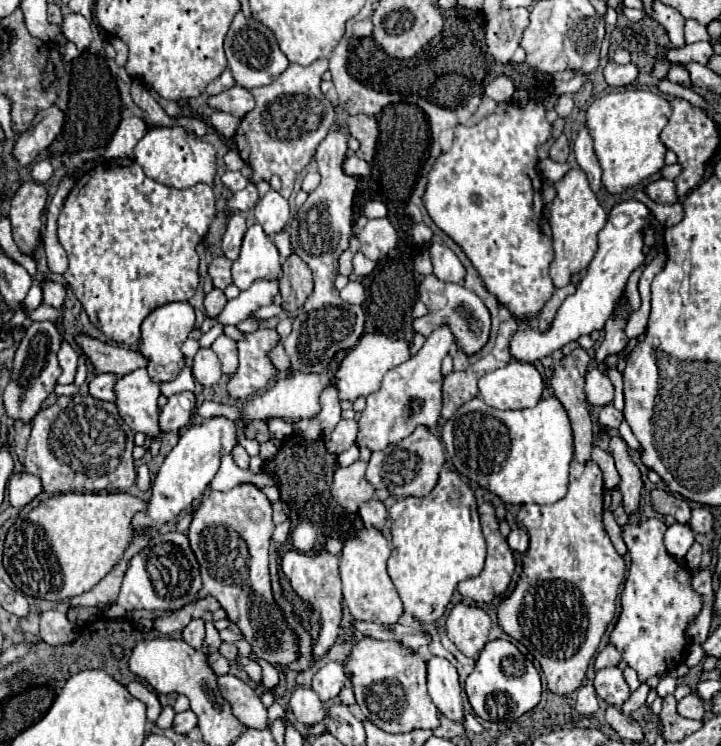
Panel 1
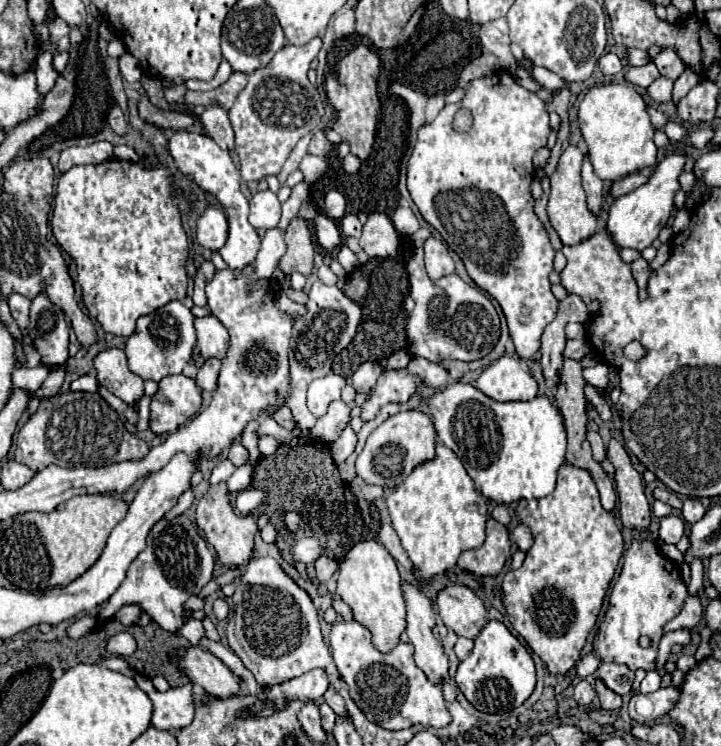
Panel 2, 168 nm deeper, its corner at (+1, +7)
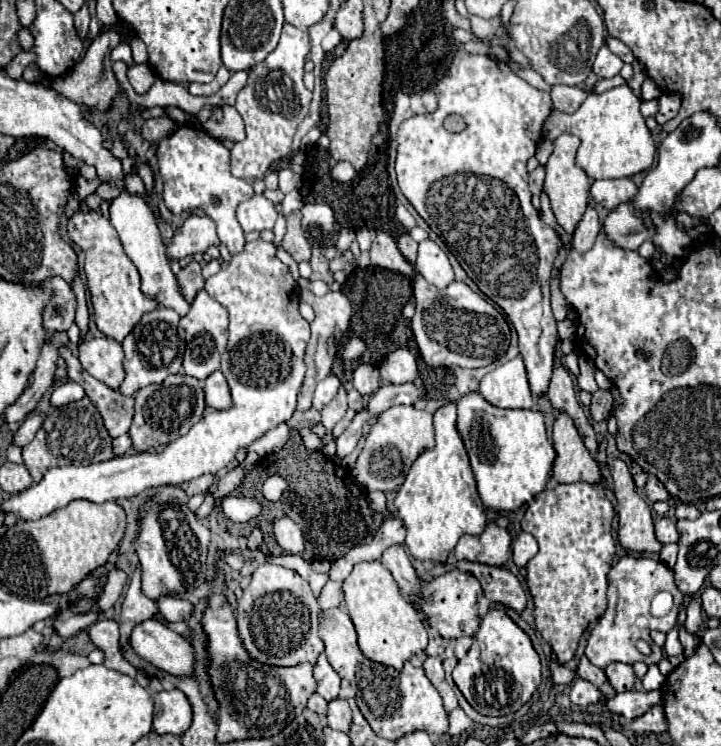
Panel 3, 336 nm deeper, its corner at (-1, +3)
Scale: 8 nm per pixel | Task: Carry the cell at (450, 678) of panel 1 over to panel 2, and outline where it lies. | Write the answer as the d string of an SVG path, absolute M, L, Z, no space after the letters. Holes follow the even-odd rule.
M413 583L403 587L403 597L407 603L407 637L415 645L415 665L433 685L441 685L449 679L449 657L445 655L441 641L431 633L435 625L431 601Z

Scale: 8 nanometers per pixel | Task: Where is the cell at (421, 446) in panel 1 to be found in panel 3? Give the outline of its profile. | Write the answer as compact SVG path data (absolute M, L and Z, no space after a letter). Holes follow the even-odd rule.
M393 405L379 415L379 419L371 425L371 431L365 439L365 445L357 457L357 463L351 471L353 481L363 491L393 491L401 487L413 459L425 449L433 447L433 415L429 411L415 409L413 405Z

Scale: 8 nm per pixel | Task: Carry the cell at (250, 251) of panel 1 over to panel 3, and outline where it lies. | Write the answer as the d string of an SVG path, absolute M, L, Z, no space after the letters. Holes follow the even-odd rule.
M179 127L175 133L159 141L157 161L163 179L165 207L175 215L179 215L181 211L203 209L215 221L219 241L229 249L229 253L233 255L241 251L241 247L245 245L245 233L235 219L235 209L241 201L253 195L253 187L245 179L237 179L231 175L229 149L221 141L207 135L207 131L203 129Z

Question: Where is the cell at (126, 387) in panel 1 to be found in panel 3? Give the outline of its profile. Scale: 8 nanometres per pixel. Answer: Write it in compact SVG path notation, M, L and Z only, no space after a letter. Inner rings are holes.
M83 339L79 343L79 361L85 371L107 383L111 389L117 389L125 377L121 367L121 345L115 339Z

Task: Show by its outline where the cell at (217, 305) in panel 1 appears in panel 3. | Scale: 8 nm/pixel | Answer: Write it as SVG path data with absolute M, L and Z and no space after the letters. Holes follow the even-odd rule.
M191 261L189 265L181 267L181 271L177 273L177 281L181 287L181 295L185 297L187 303L191 303L193 295L197 295L197 291L205 285L205 279L201 275L201 265L197 261Z

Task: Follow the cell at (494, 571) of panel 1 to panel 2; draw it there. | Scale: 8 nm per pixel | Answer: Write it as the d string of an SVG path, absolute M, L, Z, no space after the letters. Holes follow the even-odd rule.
M493 517L487 519L487 539L483 547L475 551L465 551L459 557L457 567L475 577L495 577L503 571L509 557L509 533L505 525L497 523Z

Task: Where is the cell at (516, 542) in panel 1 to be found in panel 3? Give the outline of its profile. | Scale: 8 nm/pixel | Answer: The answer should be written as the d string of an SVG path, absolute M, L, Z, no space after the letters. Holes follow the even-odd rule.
M521 533L513 543L513 561L517 567L525 567L531 557L537 553L537 541L529 533Z

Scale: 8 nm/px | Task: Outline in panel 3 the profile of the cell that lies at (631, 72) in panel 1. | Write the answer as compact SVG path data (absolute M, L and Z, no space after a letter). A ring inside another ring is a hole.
M603 45L595 57L593 73L601 79L607 79L607 77L615 77L621 71L621 67L623 67L623 61Z

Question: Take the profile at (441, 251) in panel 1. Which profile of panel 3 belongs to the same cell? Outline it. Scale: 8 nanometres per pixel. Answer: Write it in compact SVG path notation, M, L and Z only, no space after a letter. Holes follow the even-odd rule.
M431 239L419 243L415 269L425 281L435 285L437 289L445 289L449 283L453 283L453 267L449 263L449 257Z

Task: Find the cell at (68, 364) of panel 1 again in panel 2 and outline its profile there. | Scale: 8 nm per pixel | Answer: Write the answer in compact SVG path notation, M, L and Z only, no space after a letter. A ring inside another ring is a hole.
M53 367L49 371L49 377L45 379L43 387L35 393L37 397L51 397L51 395L57 395L61 385L63 385L63 379L65 379L65 367Z

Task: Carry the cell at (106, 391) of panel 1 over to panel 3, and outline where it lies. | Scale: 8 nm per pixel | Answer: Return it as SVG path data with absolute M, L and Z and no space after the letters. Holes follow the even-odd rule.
M67 381L67 383L61 383L59 387L53 389L51 393L51 407L65 407L77 399L83 399L85 397L85 391L79 383L73 383L73 381Z

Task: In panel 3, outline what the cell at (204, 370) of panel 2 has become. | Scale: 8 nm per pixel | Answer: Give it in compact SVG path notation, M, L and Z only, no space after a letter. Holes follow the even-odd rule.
M215 371L205 379L205 403L213 409L229 409L231 393L221 371Z

